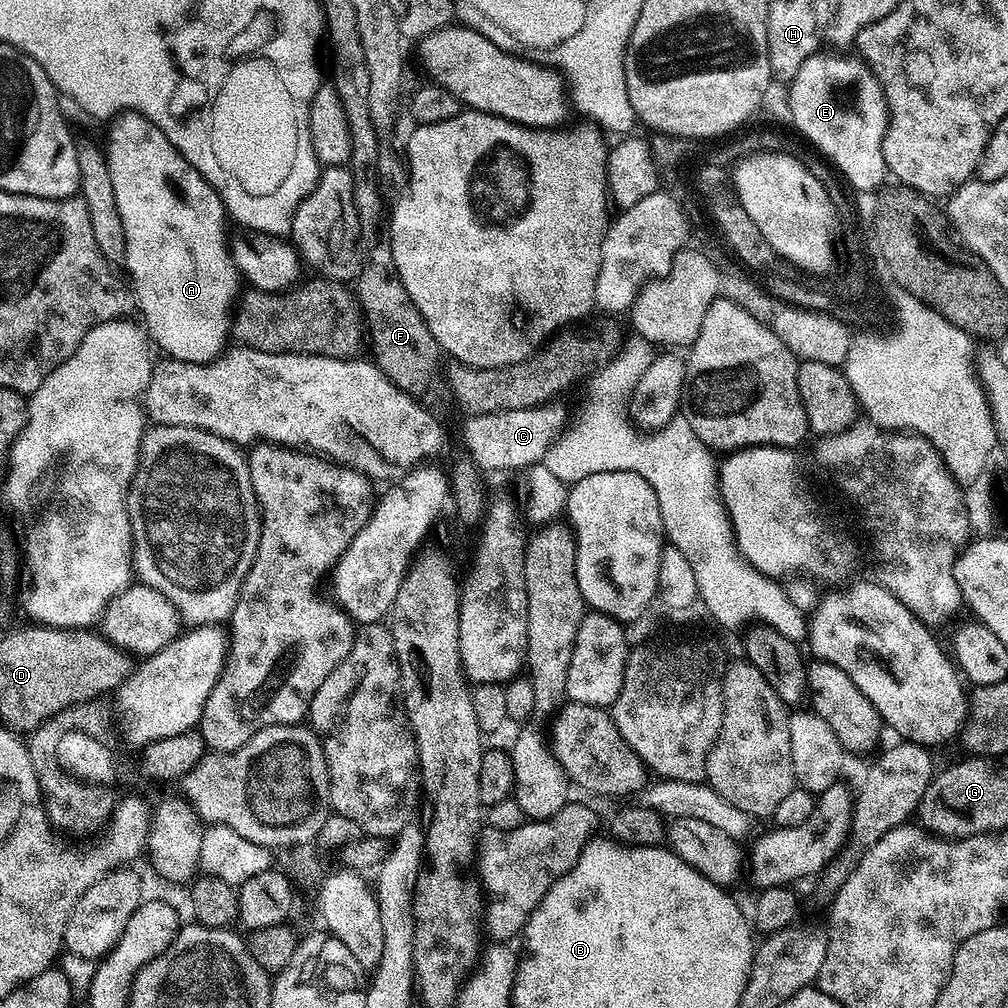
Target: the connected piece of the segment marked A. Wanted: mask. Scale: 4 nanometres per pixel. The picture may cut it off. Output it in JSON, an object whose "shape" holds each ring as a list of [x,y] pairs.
{"shape":[[[125,113],[113,119],[110,127],[112,129],[108,132],[108,144],[106,143],[110,182],[114,182],[114,199],[118,201],[118,214],[122,214],[122,230],[126,230],[124,264],[126,269],[128,268],[129,274],[132,275],[130,288],[134,293],[135,307],[138,312],[144,315],[144,320],[142,319],[143,327],[146,329],[151,343],[157,349],[160,347],[165,352],[165,357],[190,362],[191,364],[209,364],[212,360],[219,359],[225,349],[229,347],[228,334],[230,338],[230,333],[234,328],[234,309],[237,307],[238,297],[242,292],[242,289],[240,290],[242,277],[232,257],[230,235],[228,236],[230,220],[225,213],[224,203],[221,202],[220,195],[212,189],[210,182],[206,182],[206,178],[202,178],[202,174],[198,174],[198,170],[194,170],[194,166],[190,166],[190,162],[186,162],[186,158],[173,146],[170,138],[166,138],[166,134],[162,134],[144,116],[139,116],[136,113]]]}

